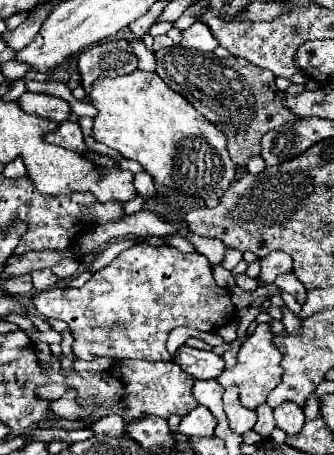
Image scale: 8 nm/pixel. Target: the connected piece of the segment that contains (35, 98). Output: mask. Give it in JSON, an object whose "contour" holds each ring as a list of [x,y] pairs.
{"contour":[[[25,93],[19,99],[21,109],[25,109],[31,115],[39,115],[45,119],[53,119],[57,123],[63,123],[71,115],[71,107],[65,99],[53,97],[53,95],[43,95],[43,93]]]}

